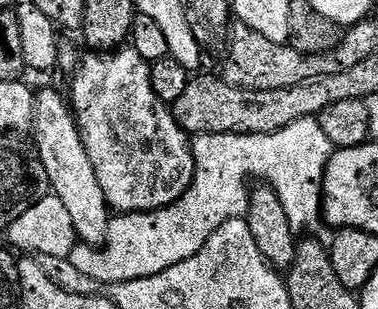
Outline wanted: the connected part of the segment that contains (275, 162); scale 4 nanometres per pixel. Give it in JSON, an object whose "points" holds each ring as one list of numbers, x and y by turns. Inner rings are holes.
{"points":[[305,117,275,133,199,133,192,144,194,178,182,198,154,213,111,216,105,245,75,244,69,258,76,271,92,275,105,287,160,275,160,271,192,259,221,225,237,217,245,218,246,177,258,177,254,179,270,185,280,195,295,234,329,246,335,230,326,224,322,212,322,177,336,150,328,135,320,131,317,119]]}

